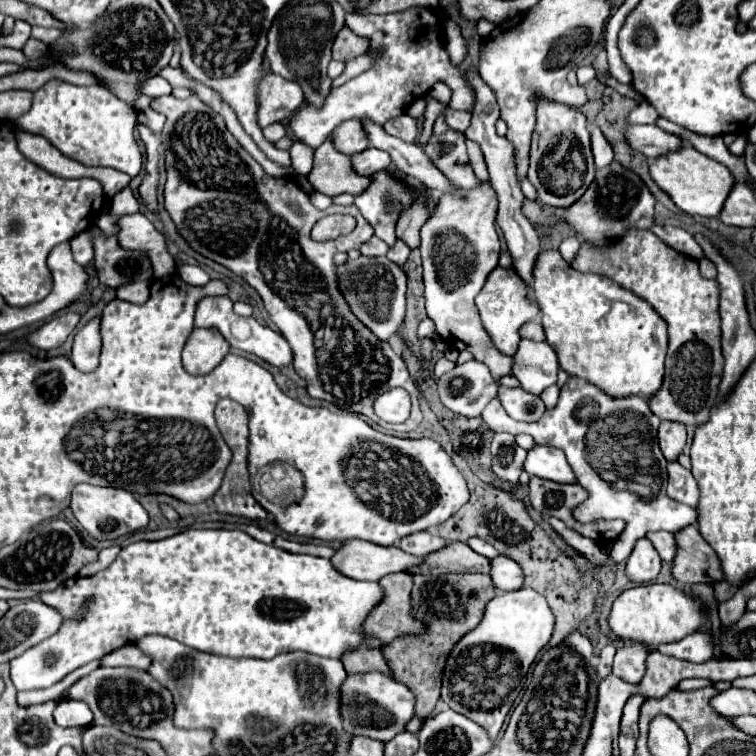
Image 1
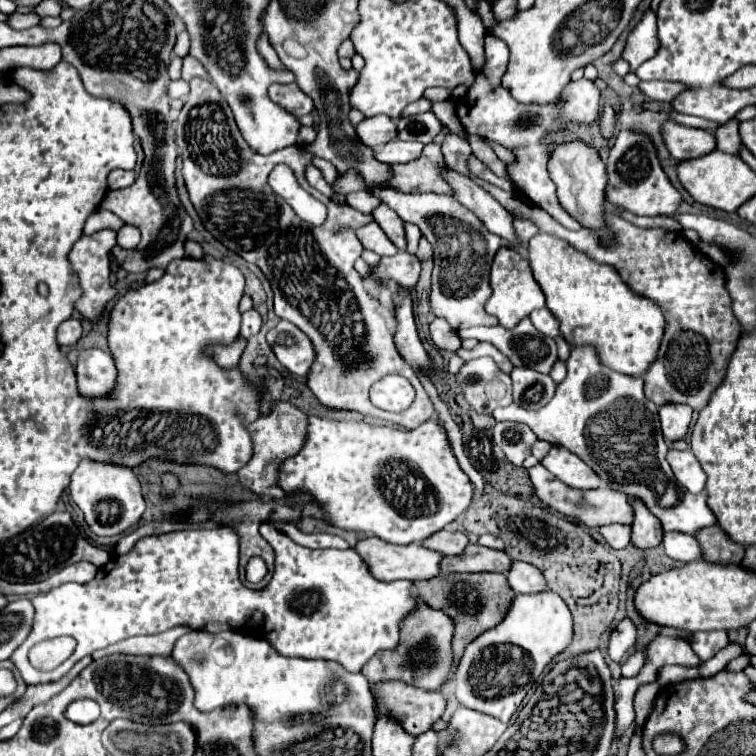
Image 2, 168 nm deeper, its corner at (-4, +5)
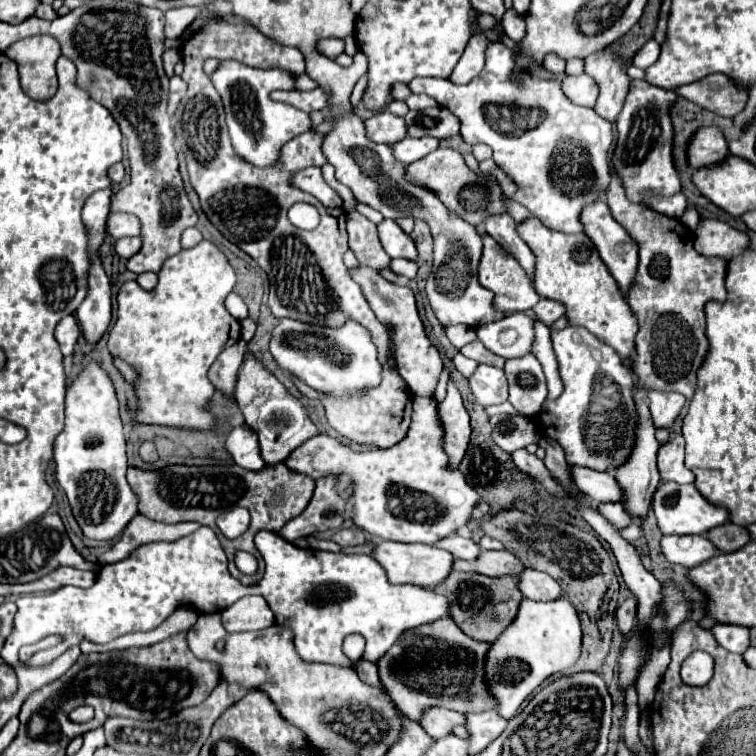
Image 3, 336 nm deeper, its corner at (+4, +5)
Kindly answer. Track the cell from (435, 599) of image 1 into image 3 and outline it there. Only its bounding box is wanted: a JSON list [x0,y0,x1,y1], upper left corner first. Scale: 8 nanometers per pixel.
[430,571,522,643]

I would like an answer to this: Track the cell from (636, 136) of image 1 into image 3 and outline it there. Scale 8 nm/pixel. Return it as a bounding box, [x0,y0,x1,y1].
[686,127,728,169]

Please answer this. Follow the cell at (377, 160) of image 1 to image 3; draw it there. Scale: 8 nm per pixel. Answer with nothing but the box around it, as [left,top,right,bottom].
[392,137,438,165]

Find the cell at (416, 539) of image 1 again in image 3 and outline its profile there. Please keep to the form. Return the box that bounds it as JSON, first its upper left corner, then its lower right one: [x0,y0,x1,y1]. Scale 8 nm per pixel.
[434,533,482,559]

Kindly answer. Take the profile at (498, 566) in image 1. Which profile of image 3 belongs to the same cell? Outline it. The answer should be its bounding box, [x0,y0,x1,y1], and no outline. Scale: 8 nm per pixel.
[518,569,560,601]

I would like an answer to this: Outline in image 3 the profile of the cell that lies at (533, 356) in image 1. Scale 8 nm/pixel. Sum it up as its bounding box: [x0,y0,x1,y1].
[476,317,534,359]

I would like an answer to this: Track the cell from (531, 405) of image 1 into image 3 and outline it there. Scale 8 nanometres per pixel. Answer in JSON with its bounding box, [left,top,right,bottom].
[504,355,546,417]

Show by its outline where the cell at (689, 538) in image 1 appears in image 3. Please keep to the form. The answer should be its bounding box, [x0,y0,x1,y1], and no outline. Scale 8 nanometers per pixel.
[706,523,750,553]

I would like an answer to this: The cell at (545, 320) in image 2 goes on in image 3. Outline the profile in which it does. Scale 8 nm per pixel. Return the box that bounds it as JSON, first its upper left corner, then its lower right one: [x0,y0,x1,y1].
[532,299,566,327]

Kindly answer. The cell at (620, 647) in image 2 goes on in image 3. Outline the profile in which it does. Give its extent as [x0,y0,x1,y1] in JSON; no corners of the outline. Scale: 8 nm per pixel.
[616,597,636,637]

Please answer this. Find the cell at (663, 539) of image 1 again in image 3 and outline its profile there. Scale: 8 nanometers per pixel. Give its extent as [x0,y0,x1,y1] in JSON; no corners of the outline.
[660,535,716,567]

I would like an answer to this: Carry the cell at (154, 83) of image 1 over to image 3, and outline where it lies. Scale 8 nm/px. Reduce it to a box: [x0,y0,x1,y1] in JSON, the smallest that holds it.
[162,49,180,77]

